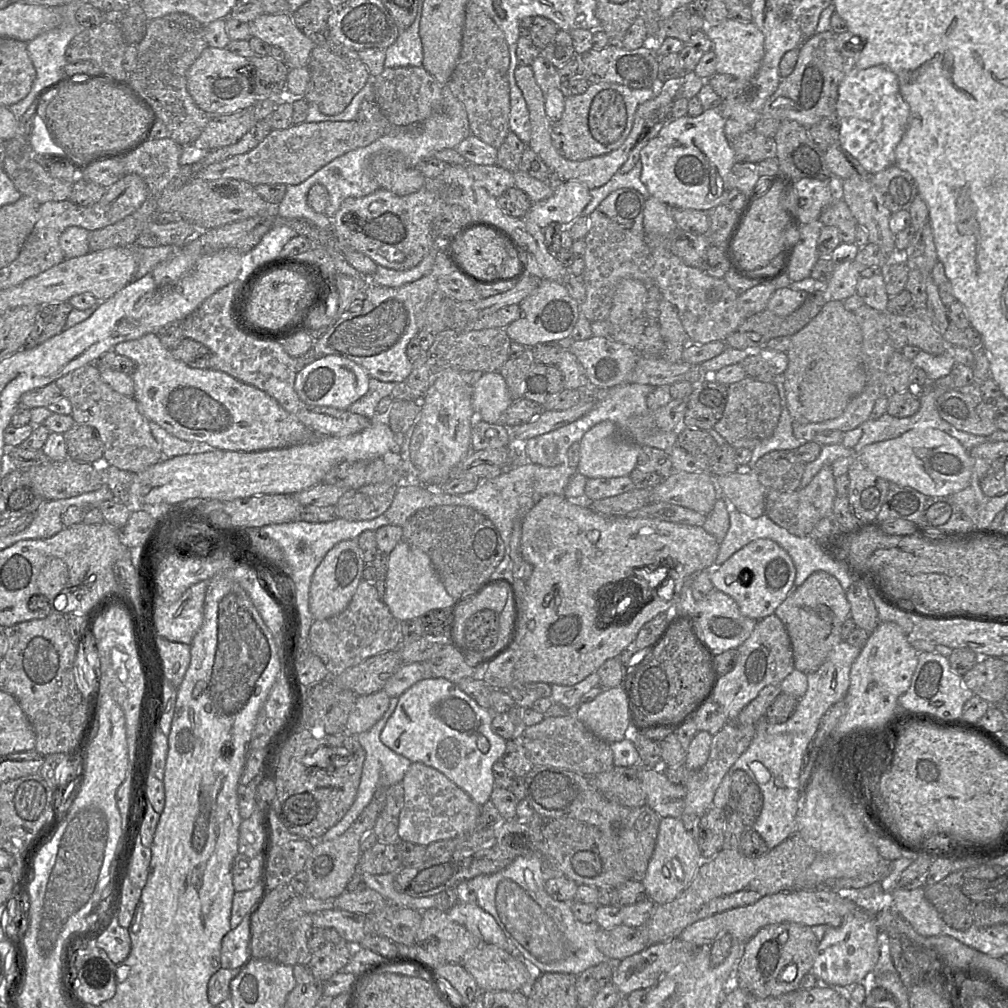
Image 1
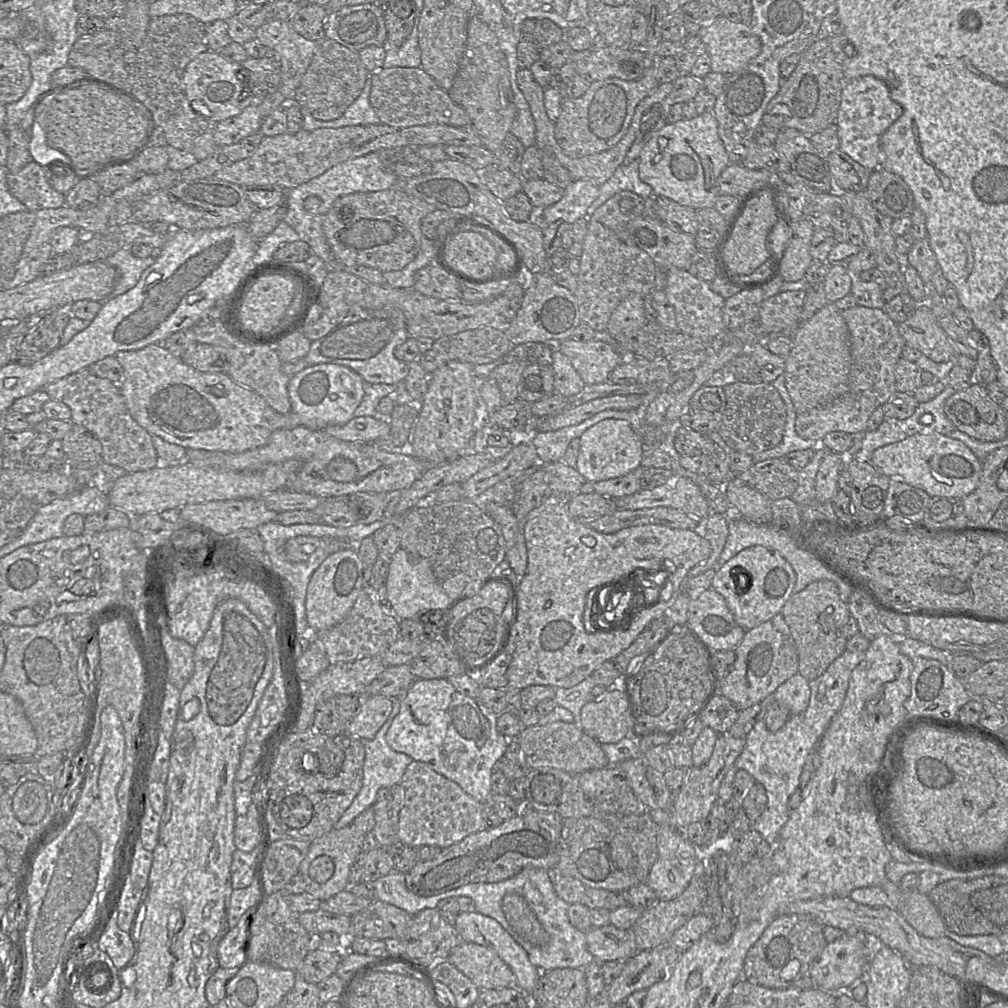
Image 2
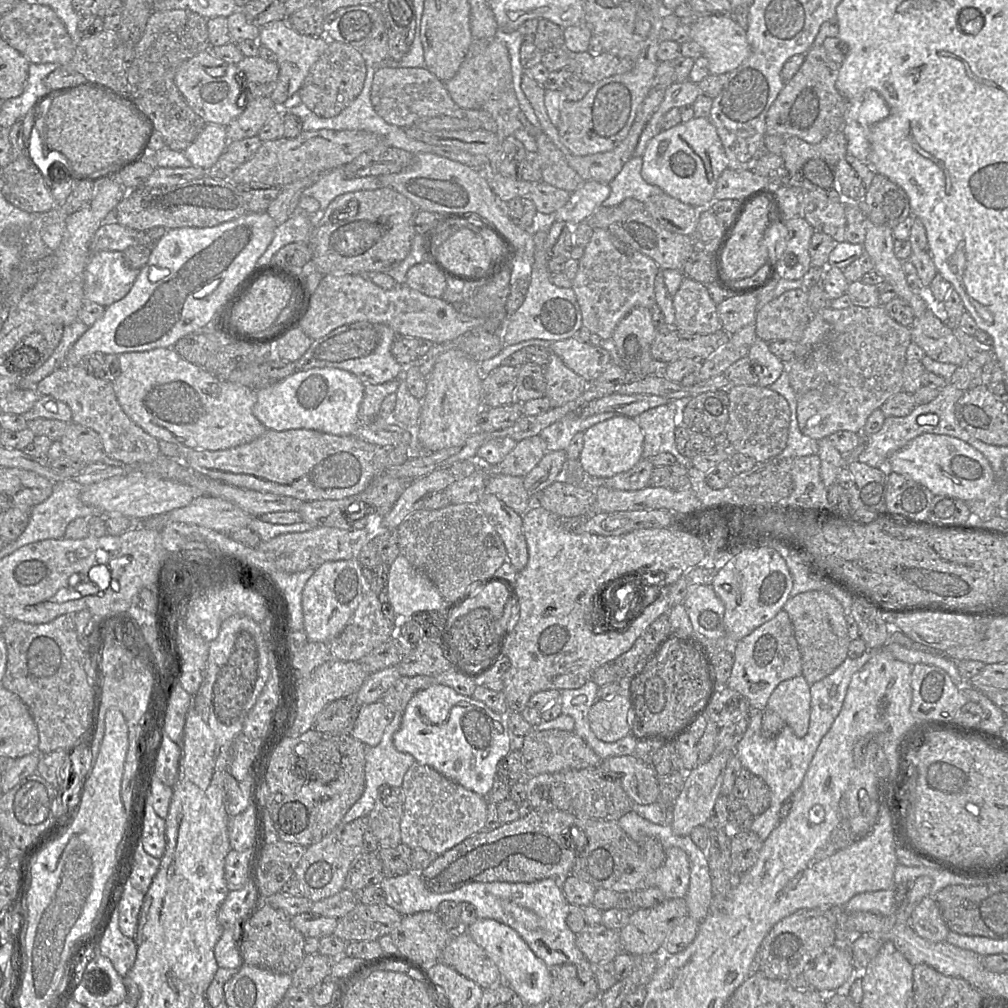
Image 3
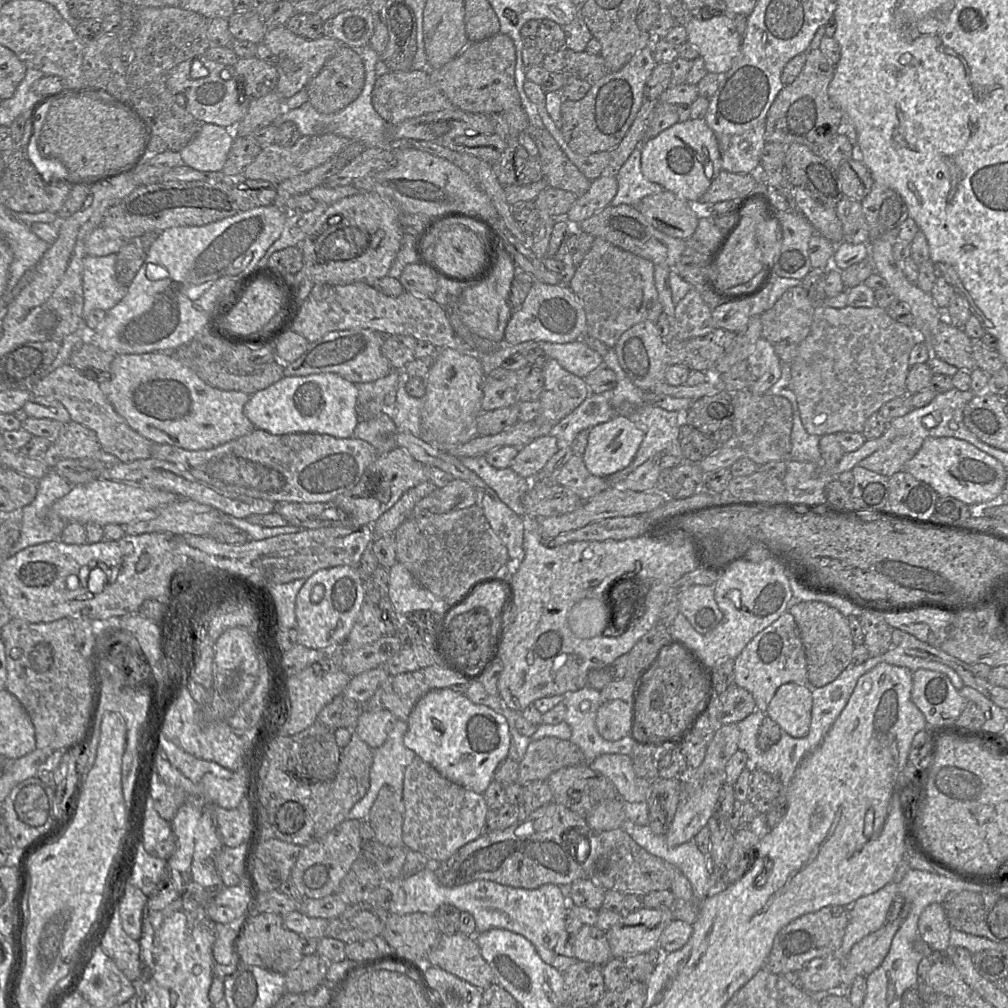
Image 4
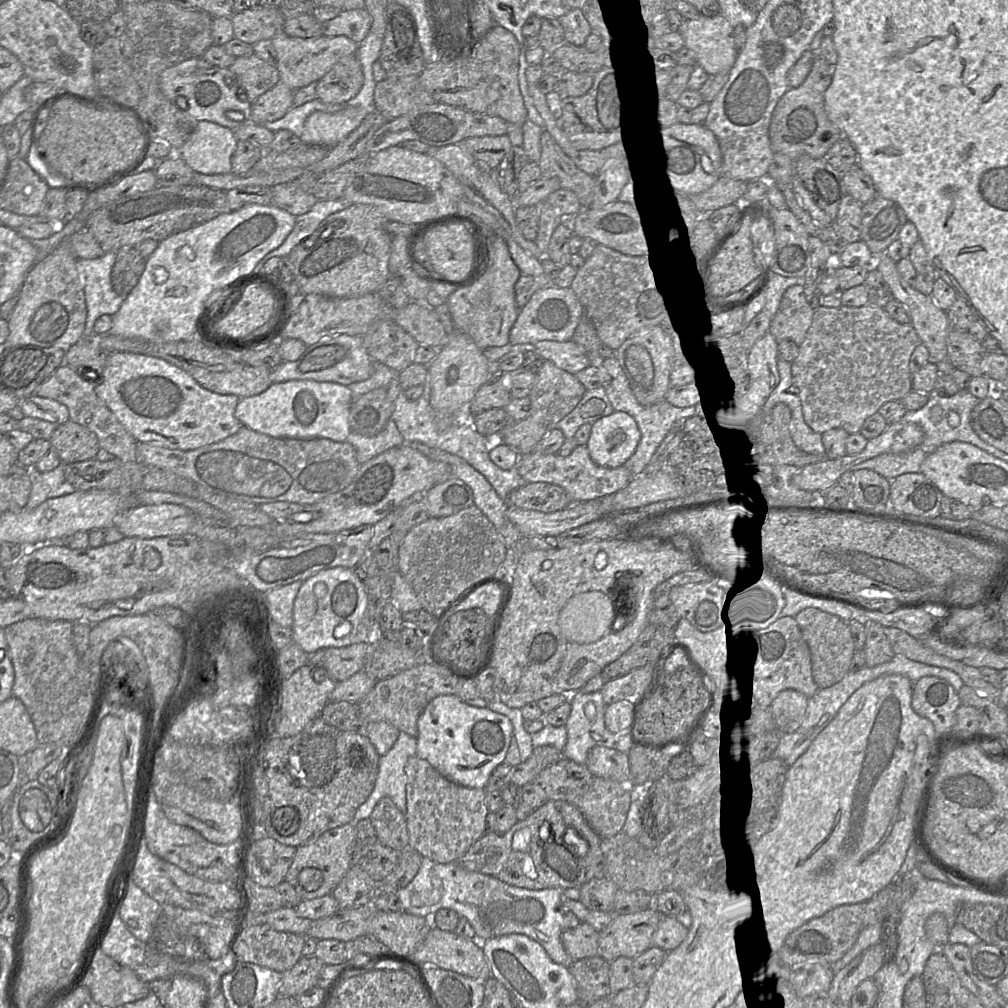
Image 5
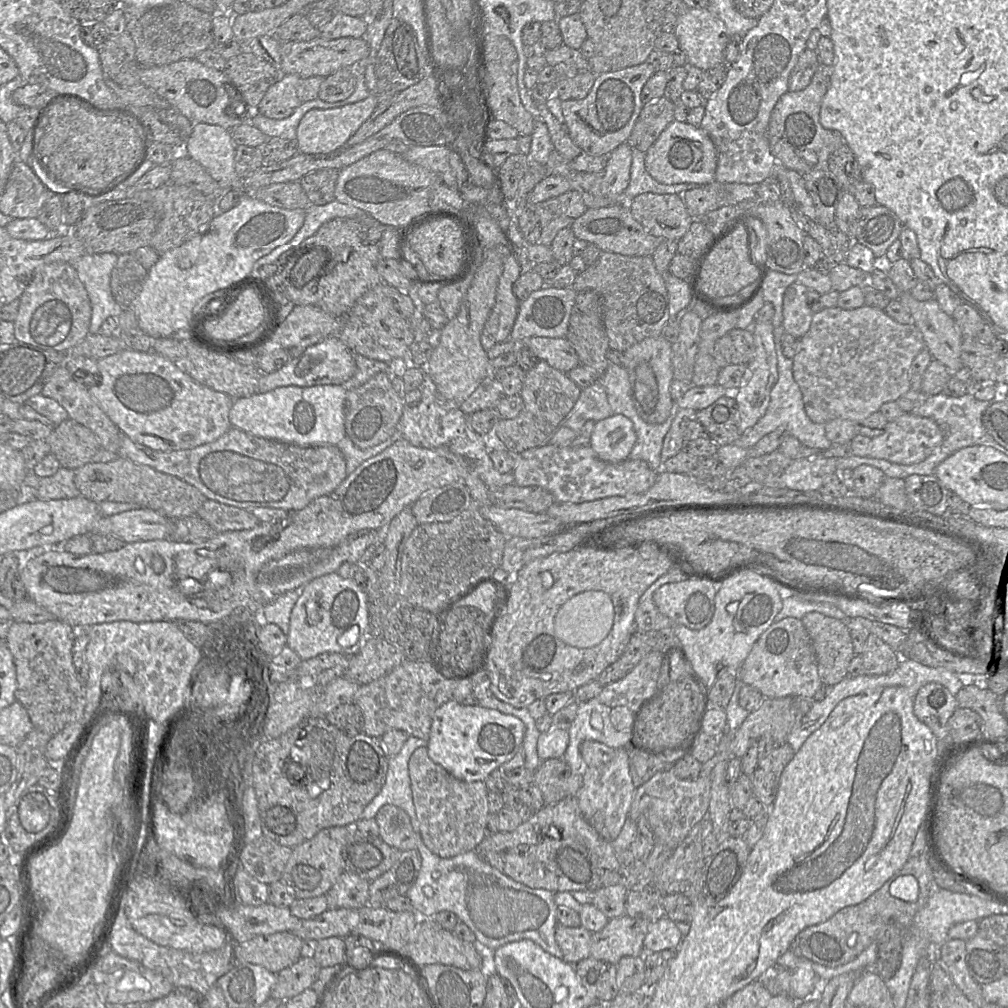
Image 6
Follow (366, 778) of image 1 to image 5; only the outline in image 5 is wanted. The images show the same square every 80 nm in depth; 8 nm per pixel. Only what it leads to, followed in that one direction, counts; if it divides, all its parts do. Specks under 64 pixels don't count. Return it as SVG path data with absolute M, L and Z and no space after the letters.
M400 731L393 747L380 756L375 786L367 800L358 807L354 815L354 822L370 819L375 805L383 797L391 798L394 804L405 814L407 784L405 766L408 759L416 755L416 750L416 738Z

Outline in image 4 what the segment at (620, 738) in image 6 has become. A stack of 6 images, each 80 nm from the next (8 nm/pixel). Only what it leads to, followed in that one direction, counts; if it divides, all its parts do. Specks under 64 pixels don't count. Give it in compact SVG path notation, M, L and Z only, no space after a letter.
M585 686L563 696L563 703L567 708L564 721L572 732L569 740L582 751L587 765L603 754L630 756L634 743L628 736L611 742L603 739L597 732L595 718L602 704L598 690Z

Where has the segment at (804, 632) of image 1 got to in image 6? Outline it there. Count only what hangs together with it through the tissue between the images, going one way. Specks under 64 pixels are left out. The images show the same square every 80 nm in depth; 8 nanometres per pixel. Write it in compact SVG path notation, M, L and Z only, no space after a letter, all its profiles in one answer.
M809 612L801 621L812 640L822 684L833 686L839 683L848 675L848 665L854 657L846 622L819 612Z

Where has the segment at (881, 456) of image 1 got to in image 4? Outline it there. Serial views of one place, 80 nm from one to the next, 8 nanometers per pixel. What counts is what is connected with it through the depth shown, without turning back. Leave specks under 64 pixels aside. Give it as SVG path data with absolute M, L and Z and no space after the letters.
M927 437L917 453L904 465L905 472L929 485L939 497L950 496L967 505L987 504L995 500L1003 491L1007 473L1003 464L979 450L971 443L954 437Z

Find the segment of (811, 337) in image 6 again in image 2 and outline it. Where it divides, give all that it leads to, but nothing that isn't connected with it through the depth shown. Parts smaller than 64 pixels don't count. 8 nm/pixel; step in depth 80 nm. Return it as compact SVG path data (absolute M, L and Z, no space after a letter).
M856 305L842 311L848 327L851 369L847 390L833 401L797 414L795 431L803 439L819 442L834 431L864 434L867 422L876 408L882 406L895 393L895 366L905 341L898 324L883 309Z

